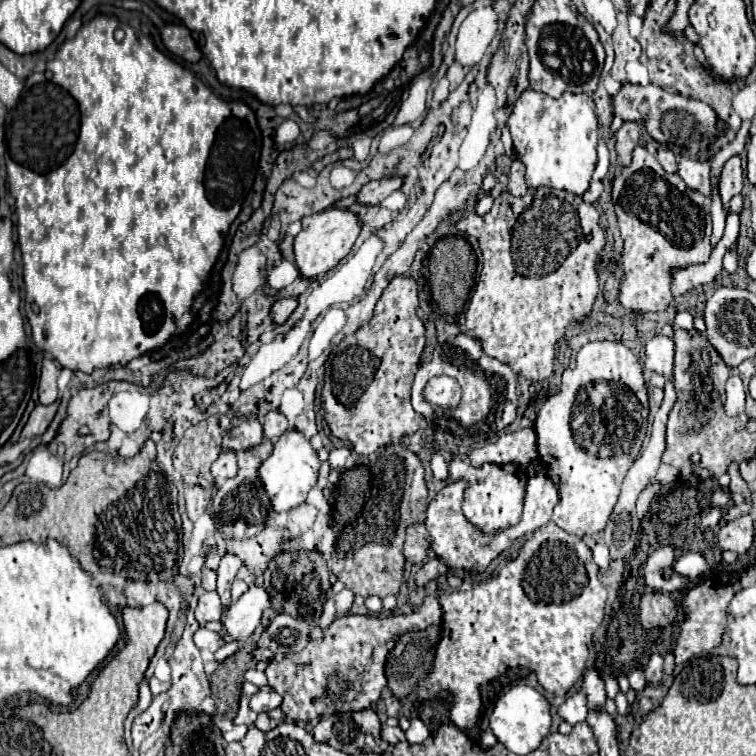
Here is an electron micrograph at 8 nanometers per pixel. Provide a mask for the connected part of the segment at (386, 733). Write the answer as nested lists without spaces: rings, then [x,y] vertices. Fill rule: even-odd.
[[[384,726],[382,728],[382,738],[388,742],[388,744],[398,744],[398,742],[402,742],[402,740],[406,740],[406,736],[404,736],[404,732],[396,726],[396,728],[388,728],[388,726]]]

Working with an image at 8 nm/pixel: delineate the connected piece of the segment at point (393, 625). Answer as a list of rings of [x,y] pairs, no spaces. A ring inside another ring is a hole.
[[[426,596],[422,610],[412,614],[392,614],[386,618],[372,616],[338,616],[322,636],[322,642],[312,640],[302,652],[296,654],[276,654],[266,668],[266,678],[276,692],[282,694],[282,712],[288,720],[310,722],[320,716],[330,716],[336,712],[354,712],[368,708],[378,702],[382,688],[386,688],[384,668],[376,668],[372,662],[372,652],[376,646],[396,642],[404,632],[424,630],[432,624],[442,622],[442,608],[434,596]]]

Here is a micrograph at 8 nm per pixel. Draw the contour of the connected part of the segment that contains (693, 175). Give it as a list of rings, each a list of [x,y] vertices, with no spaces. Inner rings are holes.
[[[680,156],[678,174],[692,190],[704,192],[704,196],[710,194],[710,166],[706,162],[700,162],[688,156]]]

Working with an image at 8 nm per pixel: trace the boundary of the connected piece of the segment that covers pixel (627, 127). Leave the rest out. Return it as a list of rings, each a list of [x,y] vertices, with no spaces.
[[[624,122],[616,134],[616,152],[618,152],[618,158],[624,164],[628,164],[628,160],[632,160],[632,148],[638,144],[638,138],[640,138],[640,124],[638,122]]]

